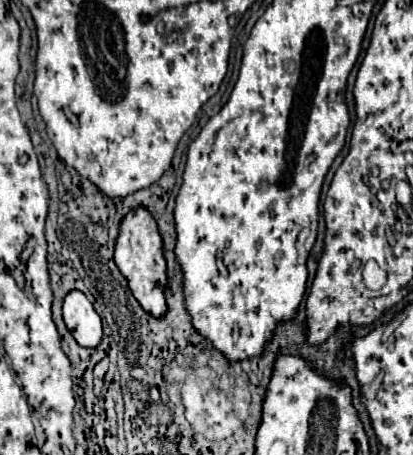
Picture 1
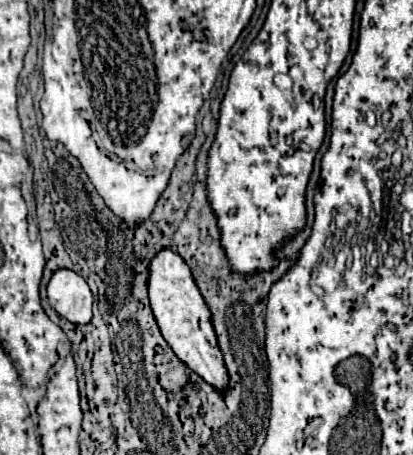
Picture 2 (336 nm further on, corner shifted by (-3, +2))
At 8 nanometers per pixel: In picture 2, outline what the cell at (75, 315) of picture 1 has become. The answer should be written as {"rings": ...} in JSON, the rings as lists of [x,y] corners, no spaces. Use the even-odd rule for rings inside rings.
{"rings":[[[70,269],[54,271],[48,283],[48,301],[54,311],[70,323],[84,325],[92,319],[92,291],[88,283]]]}

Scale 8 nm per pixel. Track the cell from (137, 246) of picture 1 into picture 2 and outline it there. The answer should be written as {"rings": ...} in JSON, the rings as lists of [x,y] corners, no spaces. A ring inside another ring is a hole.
{"rings":[[[162,249],[160,253],[156,253],[156,257],[150,263],[148,289],[150,289],[150,305],[158,321],[158,327],[166,343],[176,353],[176,357],[184,361],[194,373],[198,373],[206,383],[210,383],[216,391],[226,391],[230,377],[224,365],[222,351],[218,347],[218,339],[214,335],[212,315],[184,259],[170,249]]]}

